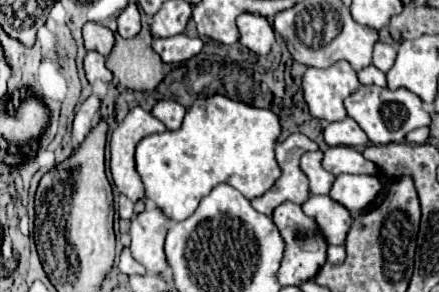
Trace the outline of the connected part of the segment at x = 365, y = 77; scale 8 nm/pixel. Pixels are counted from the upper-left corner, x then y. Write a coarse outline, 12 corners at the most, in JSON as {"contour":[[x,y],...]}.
{"contour":[[375,66],[359,70],[361,84],[387,86],[385,74]]}

